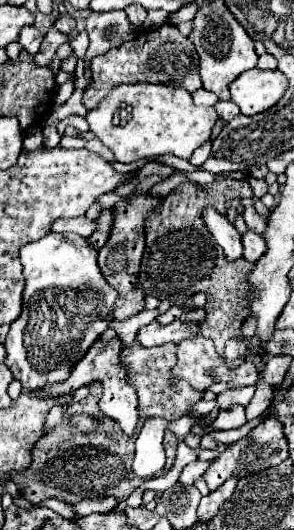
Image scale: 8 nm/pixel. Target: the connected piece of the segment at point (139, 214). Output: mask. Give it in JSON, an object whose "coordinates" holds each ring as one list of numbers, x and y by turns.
{"coordinates":[[135,195,131,199,131,203,121,203,115,207,115,223,113,223,113,231,111,237,107,241,105,247,99,249,99,267,101,273,105,275,105,279,109,281,109,285,119,291,119,299,113,307,115,311,115,319,117,321,127,321,129,317,141,313,145,309,145,291,139,285,139,265,141,265,141,257,143,257,143,249,145,249,145,233,143,233,143,223,145,217,149,215,151,209,155,209,159,205,161,199,157,197,149,197,149,195]]}

